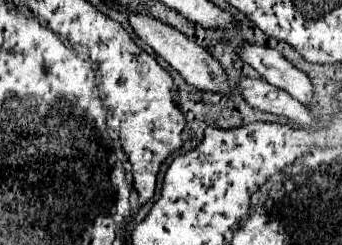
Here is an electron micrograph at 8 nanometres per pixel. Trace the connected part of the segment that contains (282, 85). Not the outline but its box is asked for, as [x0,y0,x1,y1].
[237,45,313,105]

